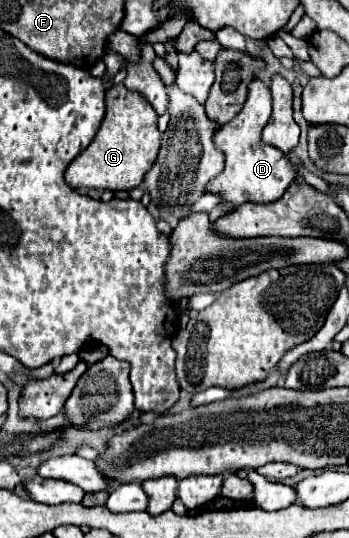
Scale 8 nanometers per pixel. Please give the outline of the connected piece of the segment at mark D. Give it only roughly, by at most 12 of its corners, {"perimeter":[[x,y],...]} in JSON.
{"perimeter":[[254,80],[244,110],[214,132],[226,166],[208,184],[228,210],[274,202],[290,160],[262,142],[270,90]]}

